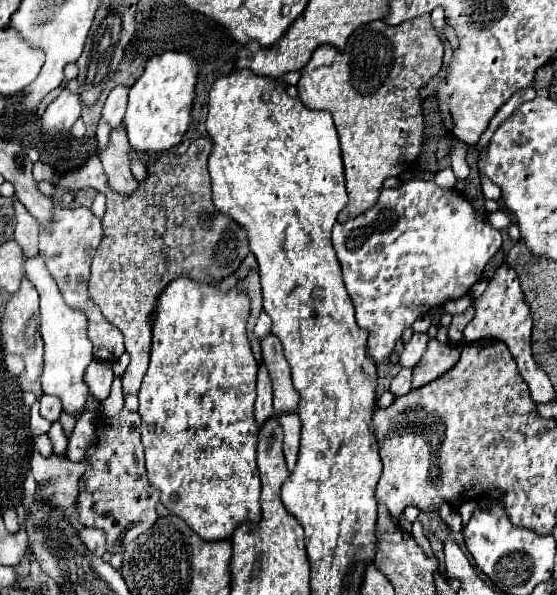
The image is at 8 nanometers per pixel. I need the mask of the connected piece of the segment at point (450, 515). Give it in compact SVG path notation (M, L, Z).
M449 505L441 507L441 519L447 523L451 531L461 531L461 515L457 509L451 509Z

